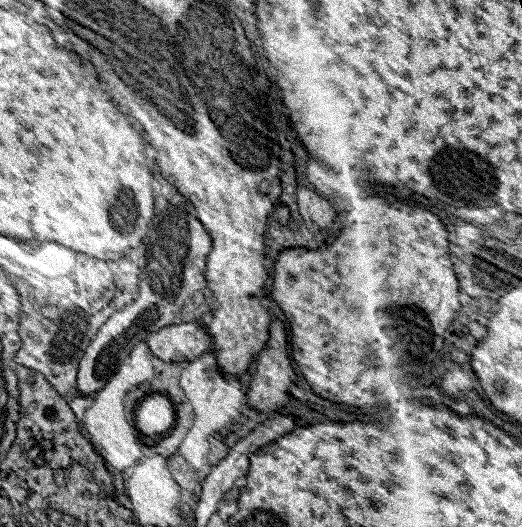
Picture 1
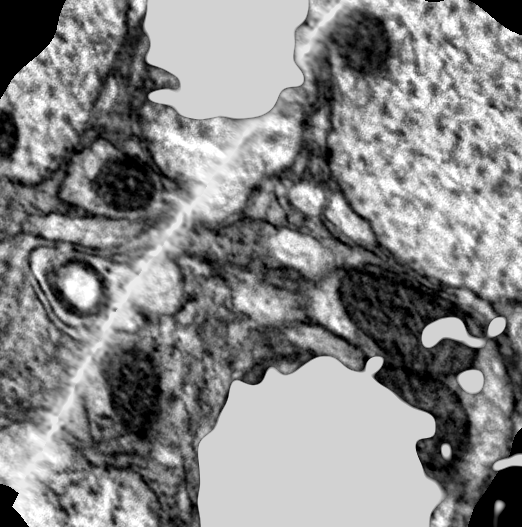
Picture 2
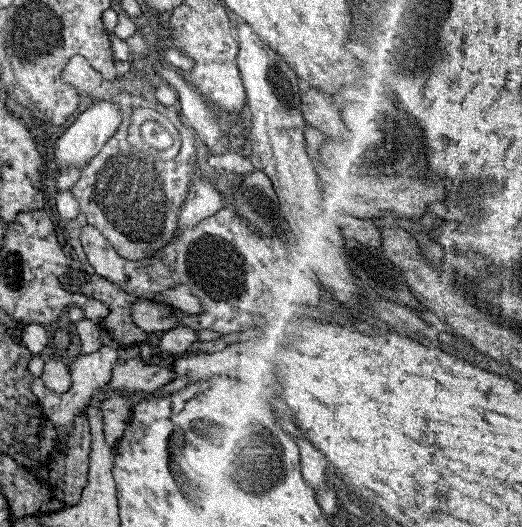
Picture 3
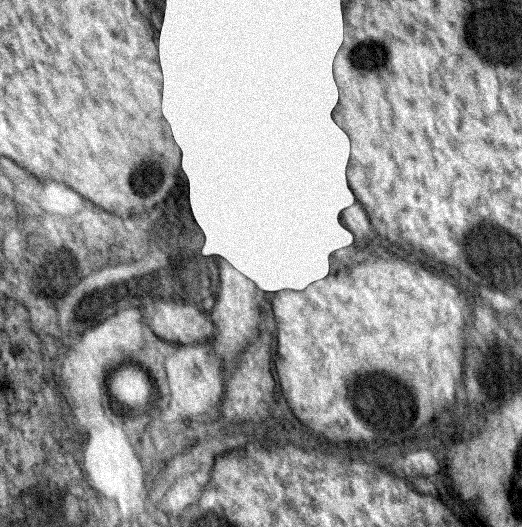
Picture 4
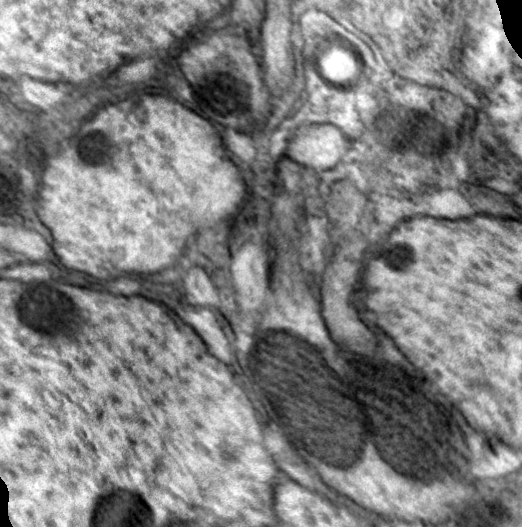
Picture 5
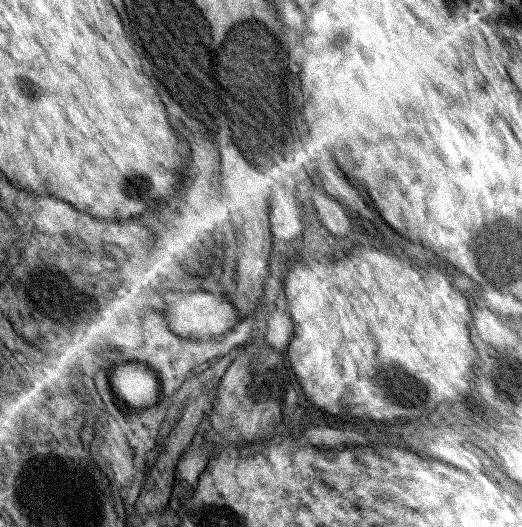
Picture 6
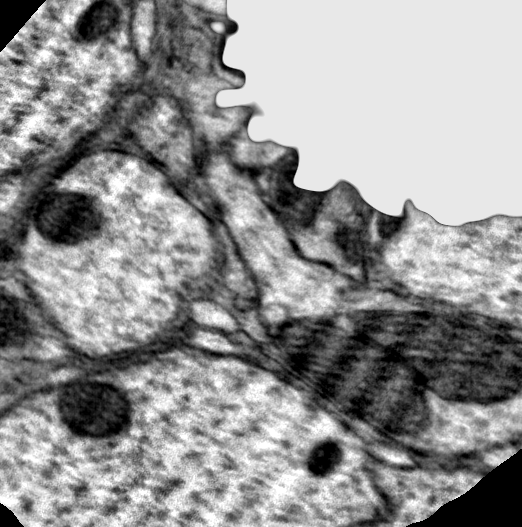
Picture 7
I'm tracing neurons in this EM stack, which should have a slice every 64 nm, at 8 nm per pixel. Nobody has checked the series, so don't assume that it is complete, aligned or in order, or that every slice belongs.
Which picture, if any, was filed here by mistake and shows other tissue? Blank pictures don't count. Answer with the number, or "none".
3

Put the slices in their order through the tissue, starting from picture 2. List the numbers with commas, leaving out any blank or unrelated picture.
2, 5, 6, 7, 4, 1

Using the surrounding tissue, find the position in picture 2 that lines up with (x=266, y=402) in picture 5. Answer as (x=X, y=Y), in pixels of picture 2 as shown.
(x=418, y=286)

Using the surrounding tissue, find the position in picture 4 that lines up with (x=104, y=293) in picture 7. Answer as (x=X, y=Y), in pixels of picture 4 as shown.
(x=408, y=328)

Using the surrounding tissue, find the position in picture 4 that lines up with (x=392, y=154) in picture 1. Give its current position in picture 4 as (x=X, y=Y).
(x=425, y=217)

